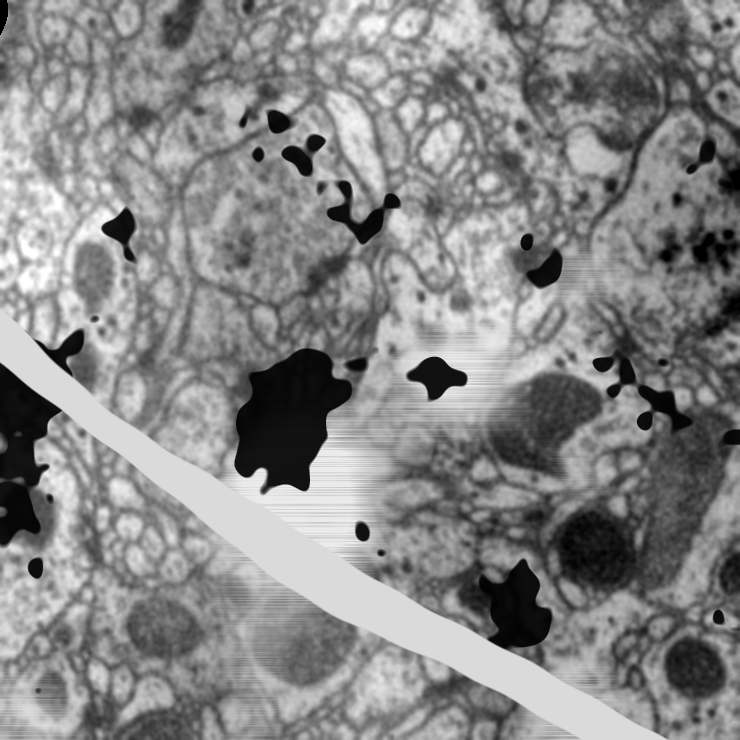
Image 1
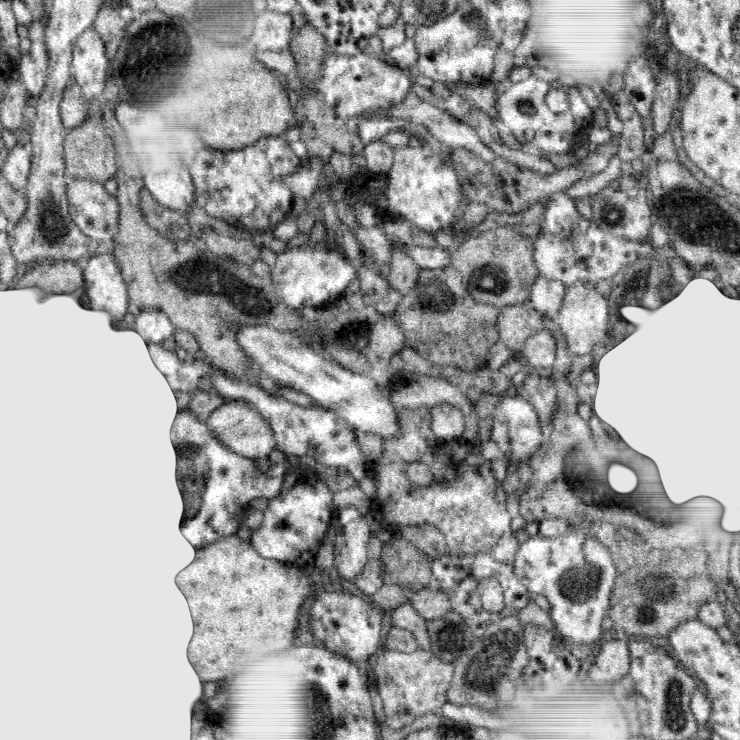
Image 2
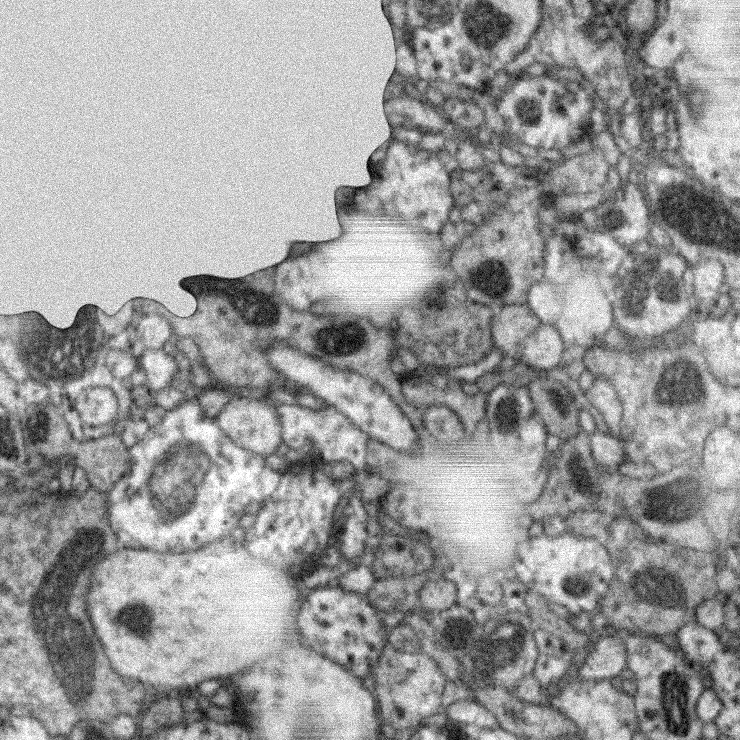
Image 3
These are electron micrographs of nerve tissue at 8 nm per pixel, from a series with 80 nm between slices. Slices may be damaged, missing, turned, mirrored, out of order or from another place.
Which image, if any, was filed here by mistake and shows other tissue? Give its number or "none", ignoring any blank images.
1

